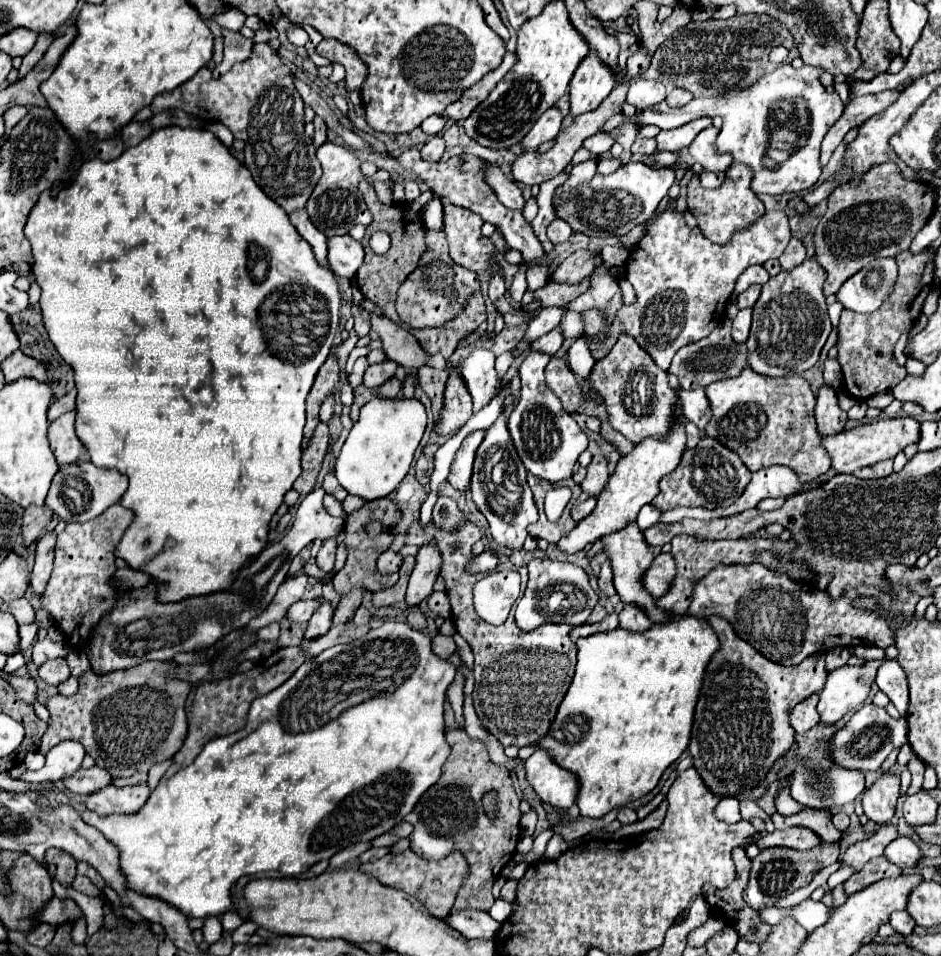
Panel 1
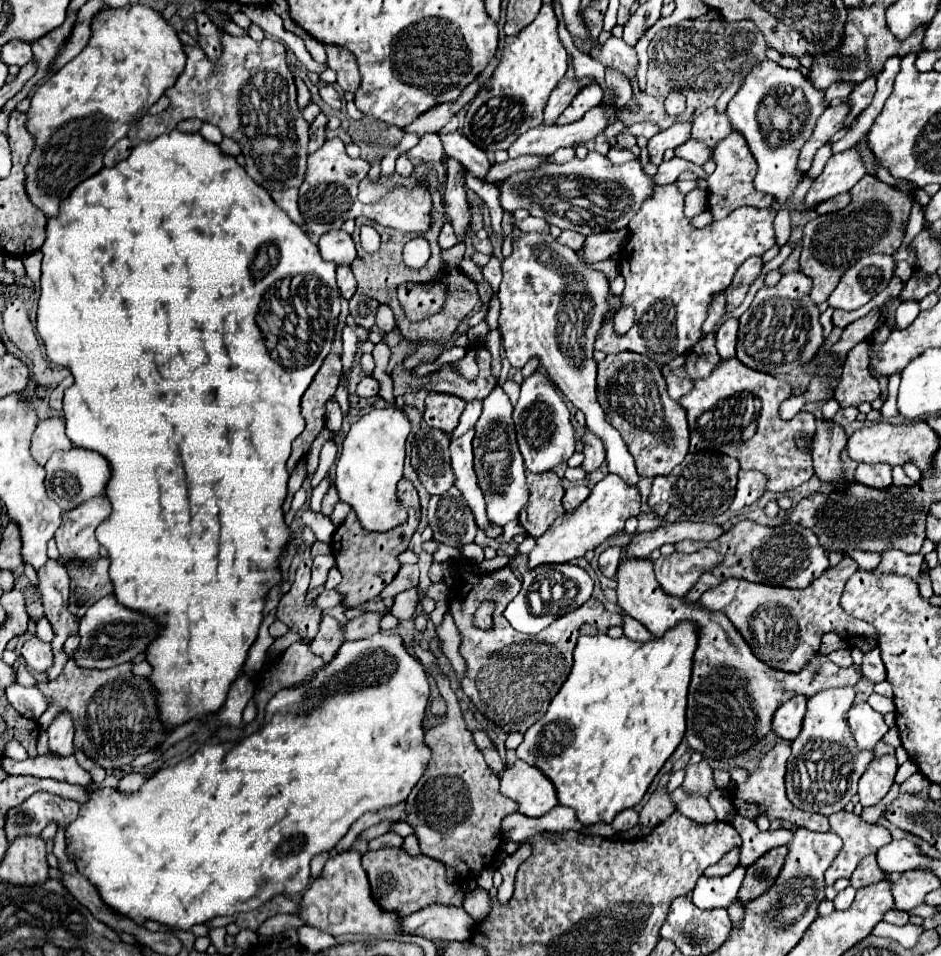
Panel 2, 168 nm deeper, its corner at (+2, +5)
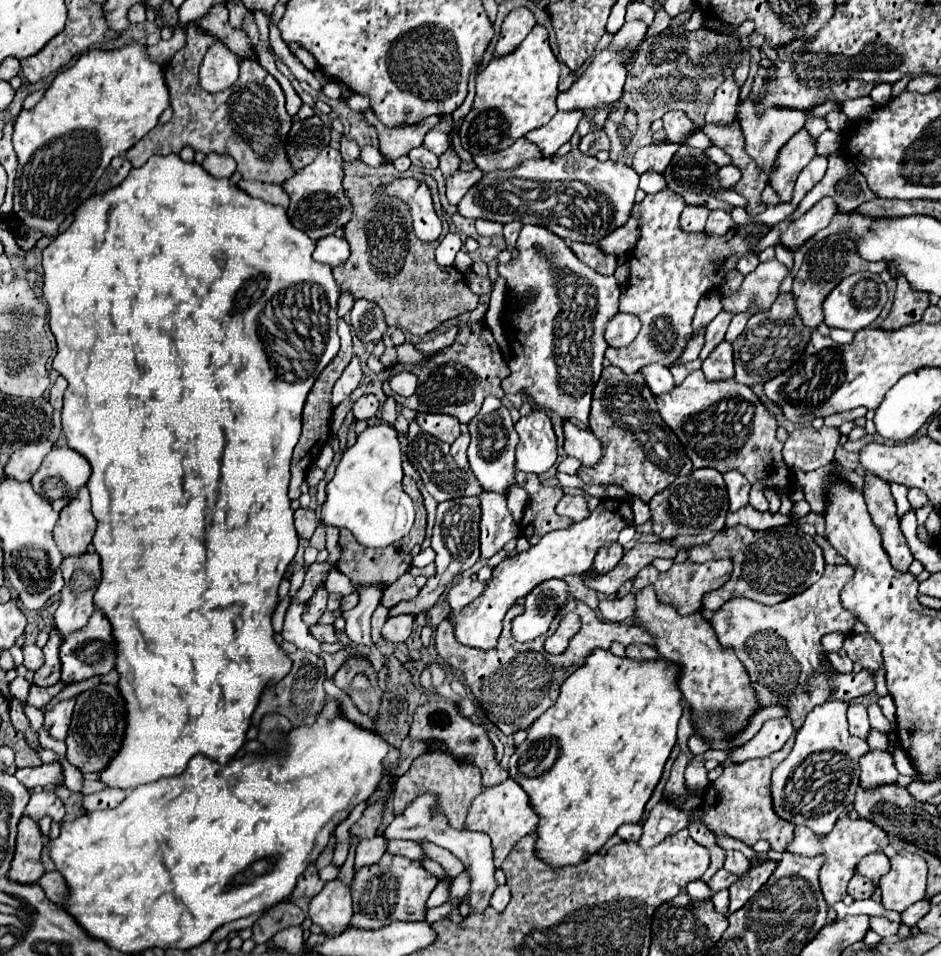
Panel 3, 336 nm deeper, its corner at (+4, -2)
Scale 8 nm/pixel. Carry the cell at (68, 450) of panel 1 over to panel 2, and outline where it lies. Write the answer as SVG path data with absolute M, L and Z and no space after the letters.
M51 417L37 425L31 439L31 457L35 463L45 465L47 457L55 451L71 449L71 441L65 437L65 423L59 417Z

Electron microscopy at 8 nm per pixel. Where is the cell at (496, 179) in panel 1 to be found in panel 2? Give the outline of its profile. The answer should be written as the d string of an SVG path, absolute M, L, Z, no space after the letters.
M453 131L453 133L443 133L439 135L441 137L441 143L445 147L445 153L449 157L455 157L463 163L463 167L467 171L471 171L475 177L483 177L483 173L487 171L489 167L489 159L487 159L487 153L479 147L475 147L471 141L467 141L465 135L461 135L459 131Z

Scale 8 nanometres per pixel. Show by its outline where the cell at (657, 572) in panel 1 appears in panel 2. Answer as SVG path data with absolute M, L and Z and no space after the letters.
M701 549L691 555L683 555L683 553L673 553L669 557L661 555L653 563L653 567L655 567L659 585L667 595L685 597L699 581L699 577L709 569L721 565L721 561L723 561L723 555L719 551Z

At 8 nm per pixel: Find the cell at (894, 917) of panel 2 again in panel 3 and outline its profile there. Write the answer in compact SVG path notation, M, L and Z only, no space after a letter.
M871 918L871 930L875 930L879 936L895 936L899 930L899 922L889 922L887 918Z

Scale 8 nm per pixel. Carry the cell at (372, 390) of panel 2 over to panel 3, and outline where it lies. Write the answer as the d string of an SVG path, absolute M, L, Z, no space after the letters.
M365 394L361 396L355 404L353 404L353 414L355 414L355 420L367 420L371 418L379 408L379 402L373 394Z

